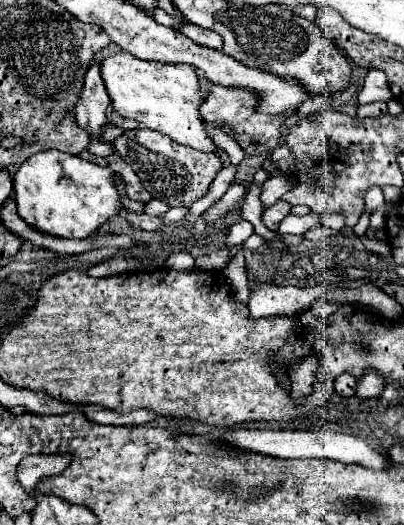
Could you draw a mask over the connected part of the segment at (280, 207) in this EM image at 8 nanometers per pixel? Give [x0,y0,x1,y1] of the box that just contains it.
[263,200,291,230]

